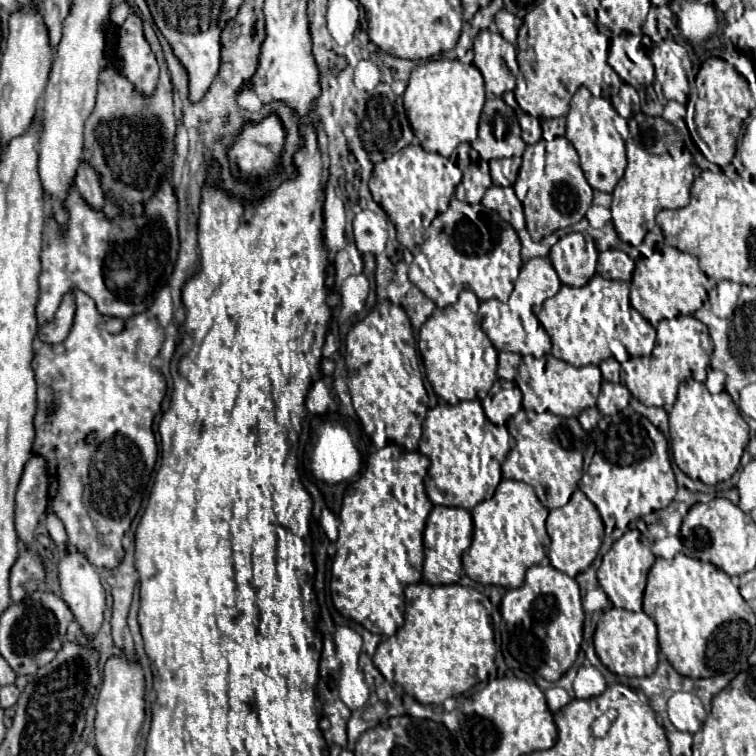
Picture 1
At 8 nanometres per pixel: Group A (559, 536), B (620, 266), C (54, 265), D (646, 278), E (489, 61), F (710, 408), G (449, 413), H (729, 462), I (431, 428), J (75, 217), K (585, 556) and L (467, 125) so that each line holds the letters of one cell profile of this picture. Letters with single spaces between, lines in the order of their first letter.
A K
B
C J
D
E
F H
G I
L

